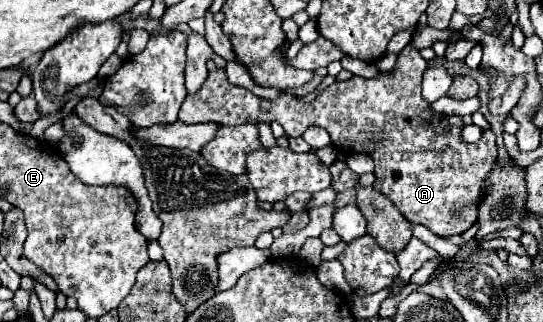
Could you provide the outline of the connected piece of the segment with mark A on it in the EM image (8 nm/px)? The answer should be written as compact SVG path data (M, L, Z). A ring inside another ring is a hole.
M406 46L400 52L398 62L392 72L380 72L372 80L364 80L360 76L352 76L346 82L336 80L326 90L322 90L312 102L302 102L290 92L282 92L276 100L258 98L250 90L230 84L226 78L226 72L212 64L212 72L204 80L202 88L196 94L188 94L184 98L178 120L186 124L216 122L216 124L228 126L246 124L248 120L252 124L278 122L286 130L288 136L302 136L310 126L320 126L328 130L336 150L374 156L374 162L376 162L374 188L382 192L384 196L388 196L410 222L428 226L430 232L446 238L446 236L466 232L478 220L476 210L484 196L482 186L498 162L498 148L496 148L496 136L492 132L486 132L474 144L464 142L462 118L456 114L440 114L432 110L432 104L426 102L420 94L420 82L422 82L422 74L426 66L428 62L420 56L420 52L414 52L410 46Z

